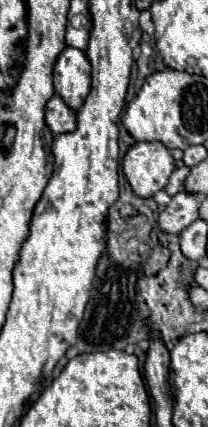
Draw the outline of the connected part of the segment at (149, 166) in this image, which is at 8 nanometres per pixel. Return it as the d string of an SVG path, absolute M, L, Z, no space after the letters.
M160 141L134 143L122 159L122 171L138 197L152 197L164 189L174 167L170 151Z

